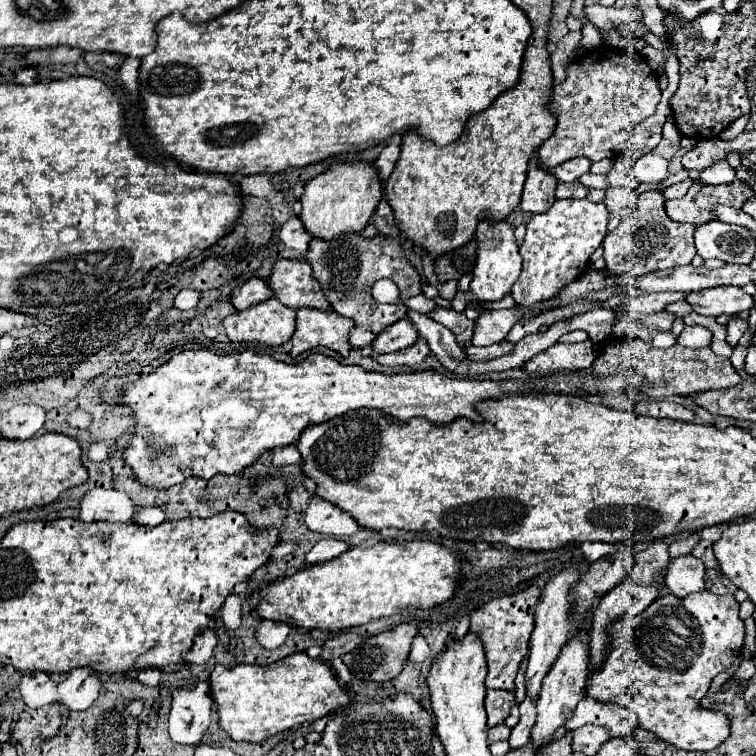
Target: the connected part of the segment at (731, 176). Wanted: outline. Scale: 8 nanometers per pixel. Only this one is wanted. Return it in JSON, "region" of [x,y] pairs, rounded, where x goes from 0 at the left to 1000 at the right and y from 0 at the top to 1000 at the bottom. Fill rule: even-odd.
{"region":[[[954,212],[948,217],[940,217],[933,228],[927,228],[925,238],[930,243],[962,243],[972,238],[972,225],[962,217],[962,212]]]}

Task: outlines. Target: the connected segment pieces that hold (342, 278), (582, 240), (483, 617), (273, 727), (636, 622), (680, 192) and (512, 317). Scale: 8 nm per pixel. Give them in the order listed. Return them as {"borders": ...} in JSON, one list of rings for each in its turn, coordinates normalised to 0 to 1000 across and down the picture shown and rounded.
{"borders":[[[[451,310],[448,315],[440,317],[411,315],[403,344],[414,354],[414,368],[425,376],[425,384],[438,407],[446,415],[459,418],[470,426],[470,434],[462,439],[462,452],[467,460],[488,458],[507,434],[538,418],[536,402],[496,399],[496,394],[491,392],[493,373],[504,368],[517,368],[528,378],[533,397],[557,386],[557,365],[533,339],[528,317],[507,310],[499,310],[493,315],[480,315],[478,310]]],[[[734,265],[734,270],[718,280],[708,283],[697,296],[694,320],[689,323],[692,357],[681,373],[676,392],[684,405],[702,405],[731,394],[745,378],[766,368],[776,357],[779,339],[798,323],[803,310],[806,280],[798,270],[784,270],[779,265]]],[[[700,775],[692,783],[673,786],[673,788],[660,788],[639,799],[636,804],[623,810],[623,836],[634,839],[642,849],[642,865],[644,865],[644,897],[642,907],[644,910],[663,910],[663,913],[681,913],[681,894],[687,886],[689,873],[697,865],[697,852],[702,833],[708,828],[708,799],[716,788],[716,780],[710,775]]],[[[390,862],[353,881],[313,878],[298,884],[287,878],[276,894],[276,915],[287,934],[290,960],[308,979],[327,981],[345,981],[366,968],[390,966],[403,955],[411,958],[443,942],[464,923],[464,918],[448,910],[438,881],[409,870],[403,862]]],[[[935,780],[906,791],[880,786],[861,796],[861,802],[853,804],[845,815],[821,815],[808,823],[803,839],[808,841],[806,860],[774,907],[776,921],[792,929],[811,929],[837,939],[845,947],[848,963],[903,992],[938,995],[964,976],[962,944],[940,937],[927,937],[927,923],[935,918],[943,897],[967,884],[983,854],[985,828],[978,817],[978,796],[970,786],[948,788]]],[[[909,235],[909,238],[898,241],[898,243],[890,243],[890,246],[880,249],[880,251],[877,251],[877,259],[880,259],[882,265],[888,265],[888,262],[903,262],[903,259],[909,257],[911,246],[914,246],[914,238]]],[[[679,407],[679,410],[660,410],[660,413],[657,410],[652,410],[652,413],[647,410],[647,413],[636,415],[628,423],[626,458],[647,458],[647,455],[668,450],[671,439],[679,434],[679,429],[687,426],[687,423],[694,423],[700,418],[705,418],[702,407],[697,407],[694,413]]]]}

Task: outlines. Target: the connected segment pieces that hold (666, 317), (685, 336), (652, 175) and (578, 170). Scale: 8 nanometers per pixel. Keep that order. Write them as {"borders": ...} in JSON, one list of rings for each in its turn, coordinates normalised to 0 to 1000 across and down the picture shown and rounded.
{"borders":[[[[872,413],[872,415],[864,415],[864,418],[845,415],[845,418],[848,418],[851,429],[866,429],[866,431],[874,434],[874,437],[885,437],[888,429],[890,429],[890,423],[893,423],[893,418],[885,415],[885,413]]],[[[906,431],[903,439],[898,442],[896,452],[909,460],[930,460],[930,458],[938,458],[940,439],[930,431]]],[[[853,204],[840,212],[835,228],[851,243],[869,243],[882,235],[882,212],[869,204]]],[[[766,206],[766,209],[755,209],[755,212],[750,212],[750,214],[729,222],[729,228],[731,228],[742,241],[758,241],[758,238],[763,238],[769,230],[779,228],[779,220],[782,220],[782,214],[779,214],[776,209],[769,209],[769,206]]]]}

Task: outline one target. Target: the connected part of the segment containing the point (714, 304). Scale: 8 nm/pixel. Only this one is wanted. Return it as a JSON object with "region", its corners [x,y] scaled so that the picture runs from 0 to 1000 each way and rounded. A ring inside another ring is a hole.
{"region":[[[956,378],[940,384],[925,384],[906,392],[914,407],[930,418],[954,418],[954,415],[978,415],[996,407],[996,394],[983,386],[983,381]]]}

